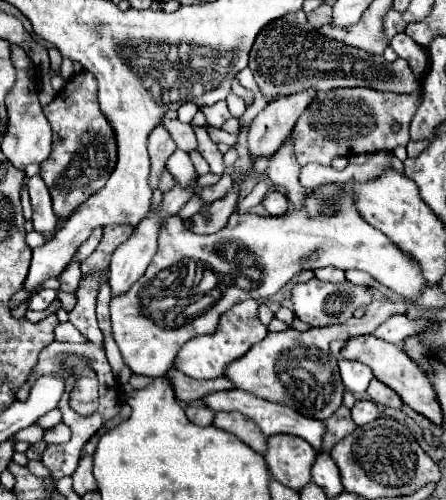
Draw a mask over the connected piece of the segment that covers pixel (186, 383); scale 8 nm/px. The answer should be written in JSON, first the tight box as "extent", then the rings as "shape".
{"extent":[169,370,235,402],"shape":[[[171,370],[169,380],[173,384],[173,390],[177,394],[177,398],[181,402],[199,402],[203,400],[207,394],[219,392],[219,390],[231,390],[235,388],[233,382],[229,378],[217,378],[217,380],[193,380],[185,374],[181,374],[179,370]]]}

